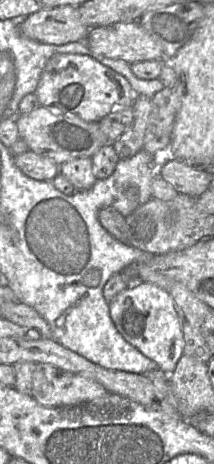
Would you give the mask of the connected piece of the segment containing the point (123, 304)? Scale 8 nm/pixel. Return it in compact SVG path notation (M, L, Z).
M133 282L109 302L109 313L116 329L130 345L153 360L165 374L174 371L183 356L184 337L173 299L167 291L151 283Z

